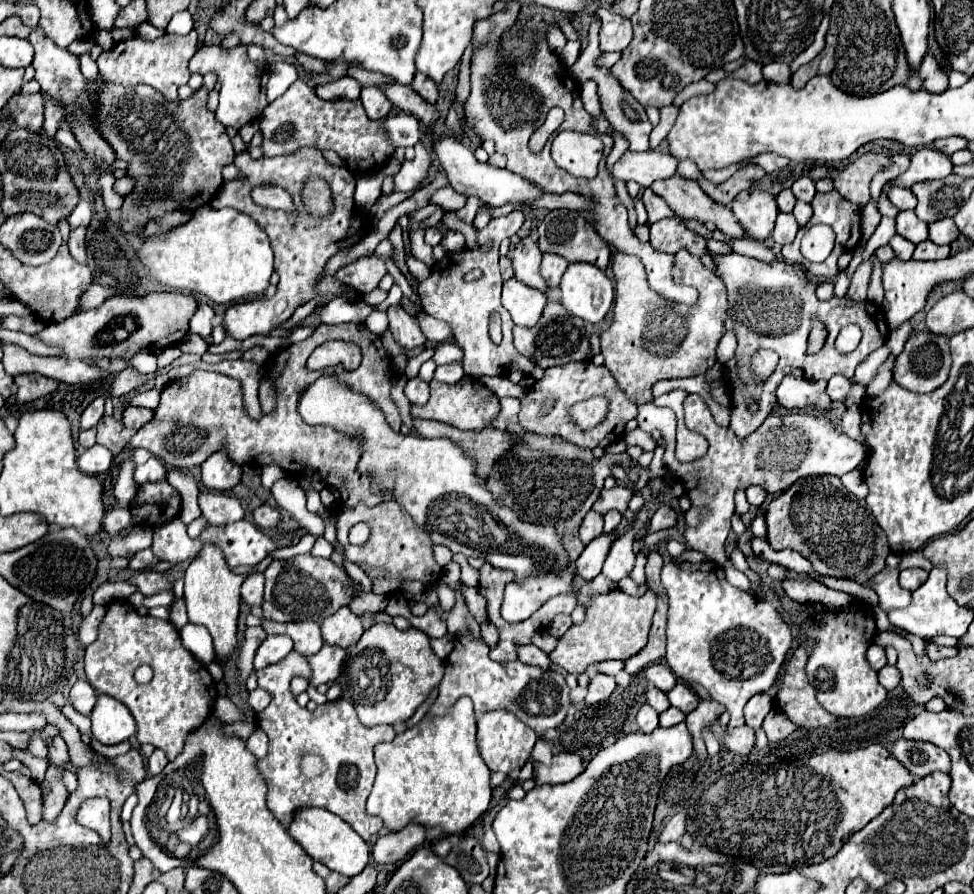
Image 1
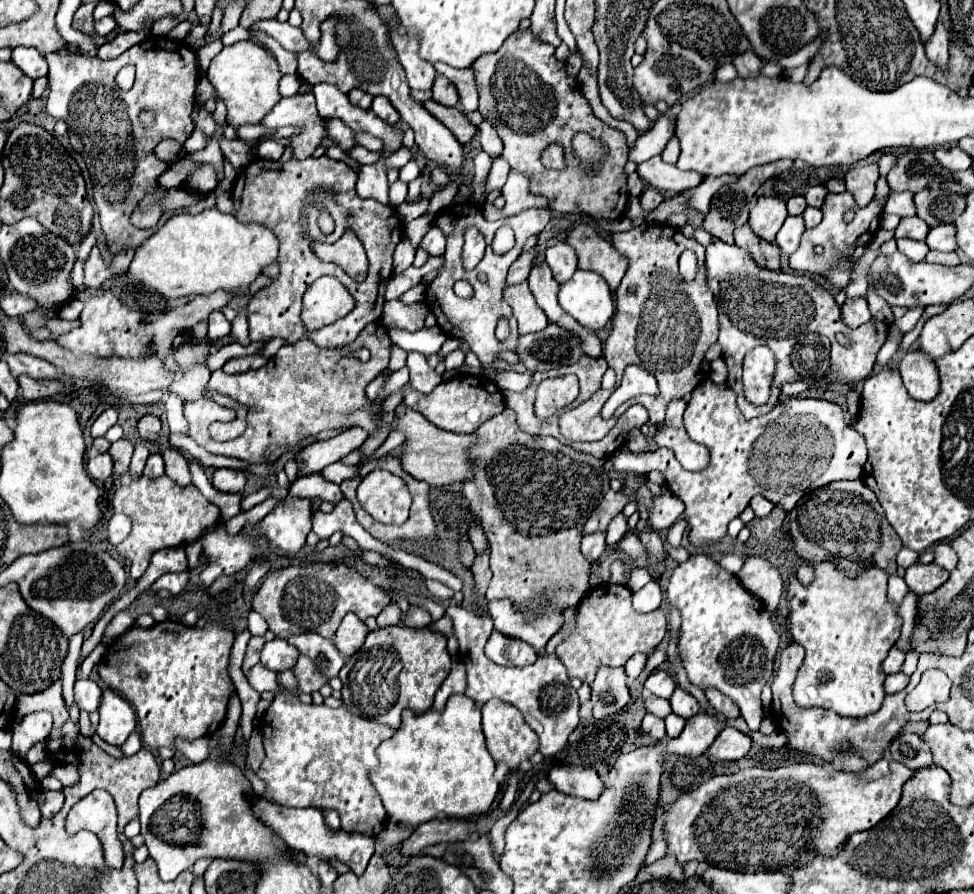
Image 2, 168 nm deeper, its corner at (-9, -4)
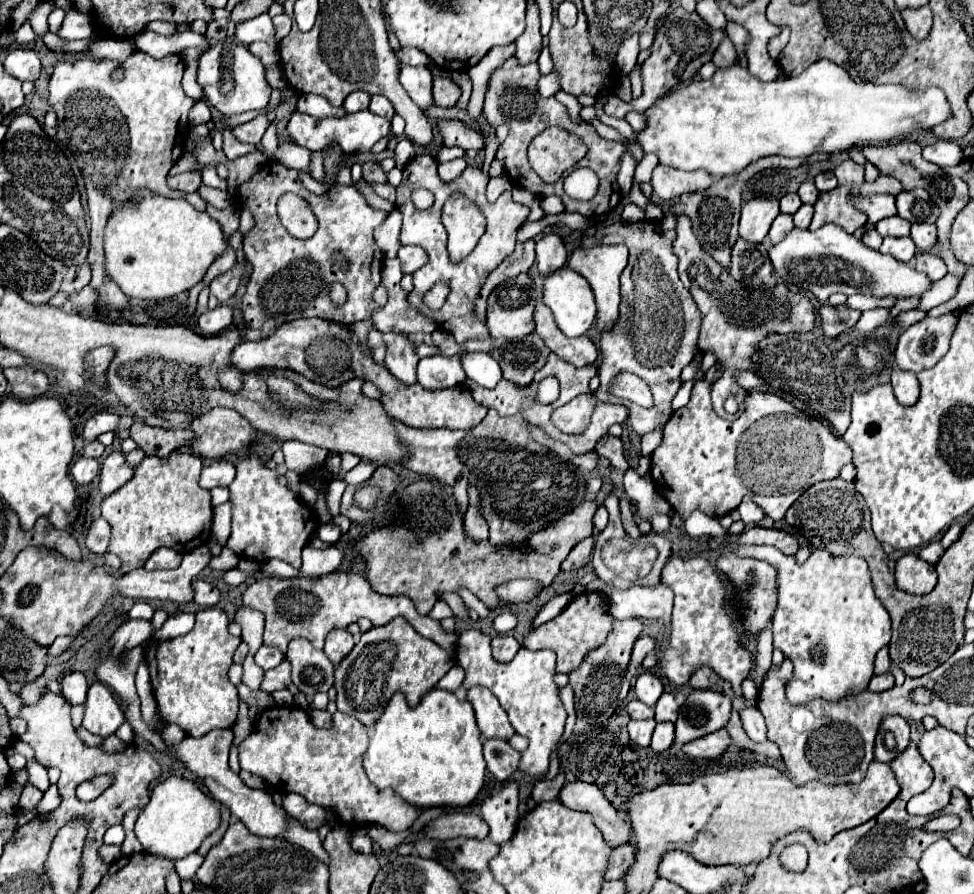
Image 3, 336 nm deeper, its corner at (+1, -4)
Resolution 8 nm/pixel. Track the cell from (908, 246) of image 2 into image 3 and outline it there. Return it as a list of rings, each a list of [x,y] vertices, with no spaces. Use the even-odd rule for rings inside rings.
[[[904,236],[904,238],[884,238],[884,242],[880,246],[880,252],[890,254],[890,256],[894,256],[900,262],[910,262],[910,258],[916,252],[916,246],[914,246],[910,236]]]

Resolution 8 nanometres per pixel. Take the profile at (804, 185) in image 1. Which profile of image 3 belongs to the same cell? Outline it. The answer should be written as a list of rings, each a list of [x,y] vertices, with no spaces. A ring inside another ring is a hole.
[[[804,182],[802,186],[800,186],[800,190],[798,190],[798,196],[800,196],[800,200],[804,202],[804,204],[814,204],[816,202],[816,198],[818,198],[818,190],[816,190],[816,186],[814,186],[814,182]]]

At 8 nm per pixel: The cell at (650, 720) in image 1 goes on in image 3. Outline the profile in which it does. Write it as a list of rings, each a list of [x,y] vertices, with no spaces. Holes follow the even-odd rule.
[[[630,720],[630,724],[628,724],[630,740],[632,740],[634,744],[642,746],[642,748],[650,746],[650,738],[652,738],[654,726],[656,726],[654,720]]]

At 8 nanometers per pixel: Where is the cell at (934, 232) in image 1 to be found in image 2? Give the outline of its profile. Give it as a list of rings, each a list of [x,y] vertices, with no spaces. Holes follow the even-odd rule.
[[[942,224],[942,226],[932,228],[932,230],[928,232],[926,244],[928,244],[932,250],[954,252],[954,250],[958,248],[958,242],[956,242],[956,226],[954,226],[954,224]]]

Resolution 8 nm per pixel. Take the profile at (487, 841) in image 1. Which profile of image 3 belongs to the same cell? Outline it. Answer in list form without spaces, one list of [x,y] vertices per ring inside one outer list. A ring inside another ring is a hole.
[[[488,738],[484,742],[484,760],[488,764],[490,774],[498,780],[498,782],[506,782],[508,778],[514,776],[514,772],[518,770],[518,760],[520,760],[520,752],[516,752],[508,740],[502,738]]]

